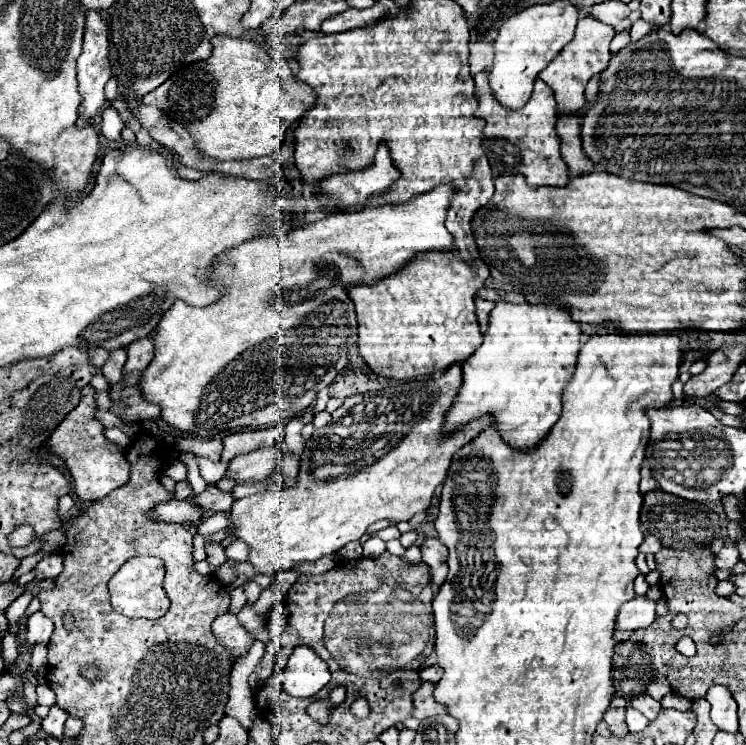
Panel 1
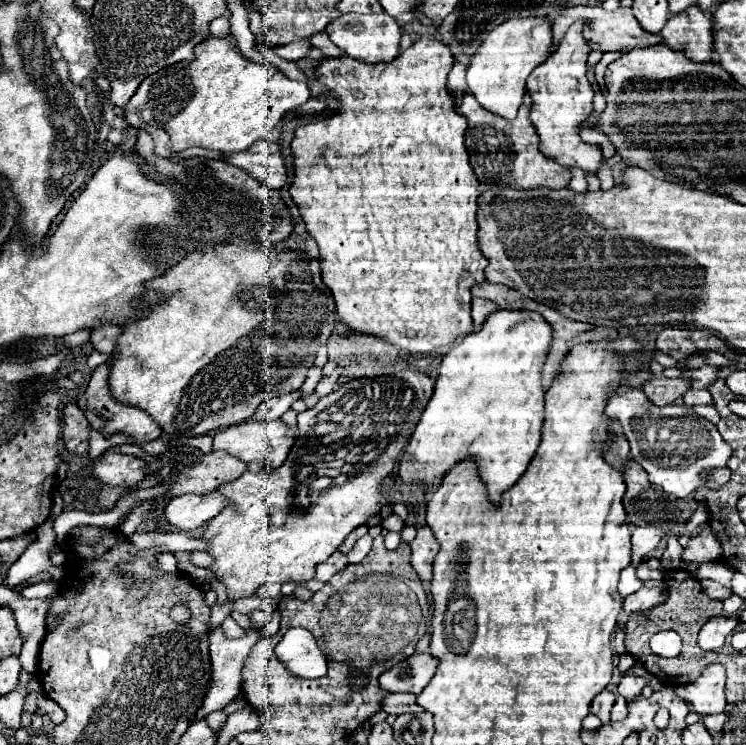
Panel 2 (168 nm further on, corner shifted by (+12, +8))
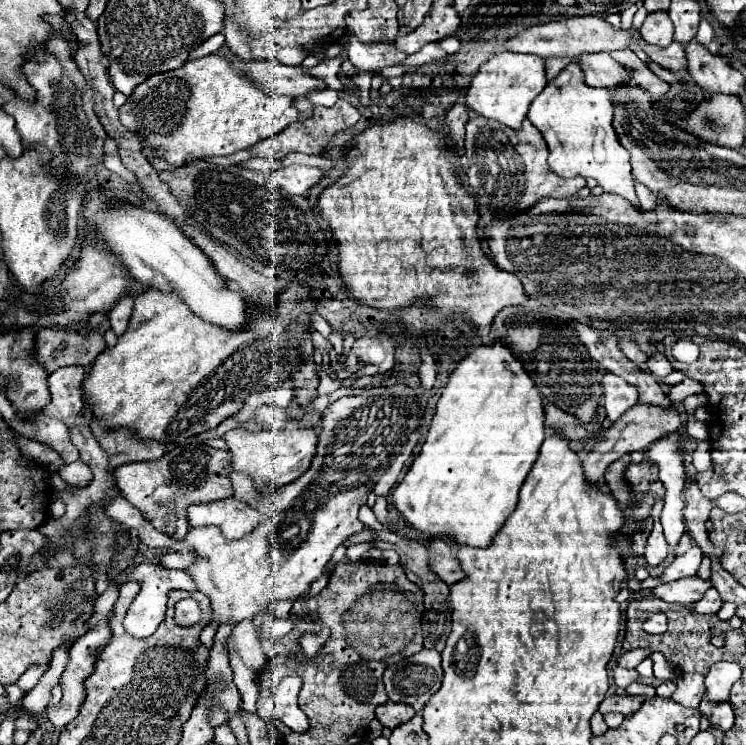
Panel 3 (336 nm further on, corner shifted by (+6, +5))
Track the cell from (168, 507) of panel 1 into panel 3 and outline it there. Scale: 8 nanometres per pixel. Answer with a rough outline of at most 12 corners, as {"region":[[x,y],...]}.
{"region":[[228,497],[190,505],[192,527],[214,525],[242,539],[264,521],[250,505]]}

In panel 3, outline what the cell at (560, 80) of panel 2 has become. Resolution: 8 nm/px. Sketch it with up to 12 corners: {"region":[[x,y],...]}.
{"region":[[574,63],[528,119],[560,177],[592,177],[640,209],[608,89]]}

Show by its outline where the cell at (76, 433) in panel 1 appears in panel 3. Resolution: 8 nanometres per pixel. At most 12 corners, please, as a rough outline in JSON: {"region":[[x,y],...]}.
{"region":[[178,447],[120,465],[116,485],[160,531],[232,497],[230,453]]}

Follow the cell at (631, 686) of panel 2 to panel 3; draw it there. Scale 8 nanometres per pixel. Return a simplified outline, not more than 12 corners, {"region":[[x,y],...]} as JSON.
{"region":[[612,667],[614,683],[626,687],[638,679],[636,669]]}

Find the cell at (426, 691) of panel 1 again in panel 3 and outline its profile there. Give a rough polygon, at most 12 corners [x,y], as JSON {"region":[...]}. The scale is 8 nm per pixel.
{"region":[[392,701],[376,707],[376,719],[394,727],[412,719],[416,711]]}

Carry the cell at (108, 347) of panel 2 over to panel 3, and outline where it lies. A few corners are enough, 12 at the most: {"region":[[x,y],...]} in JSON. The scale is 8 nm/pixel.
{"region":[[120,299],[110,311],[110,327],[116,335],[126,331],[134,299]]}

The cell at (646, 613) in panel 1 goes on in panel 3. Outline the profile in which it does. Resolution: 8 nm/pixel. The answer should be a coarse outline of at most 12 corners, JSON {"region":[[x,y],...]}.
{"region":[[692,575],[652,593],[672,605],[700,601],[712,581]]}

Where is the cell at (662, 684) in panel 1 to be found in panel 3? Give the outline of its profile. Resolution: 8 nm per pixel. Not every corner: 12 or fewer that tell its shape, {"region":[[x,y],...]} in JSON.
{"region":[[636,649],[622,653],[618,663],[628,669],[636,669],[646,657],[650,657],[650,649]]}

